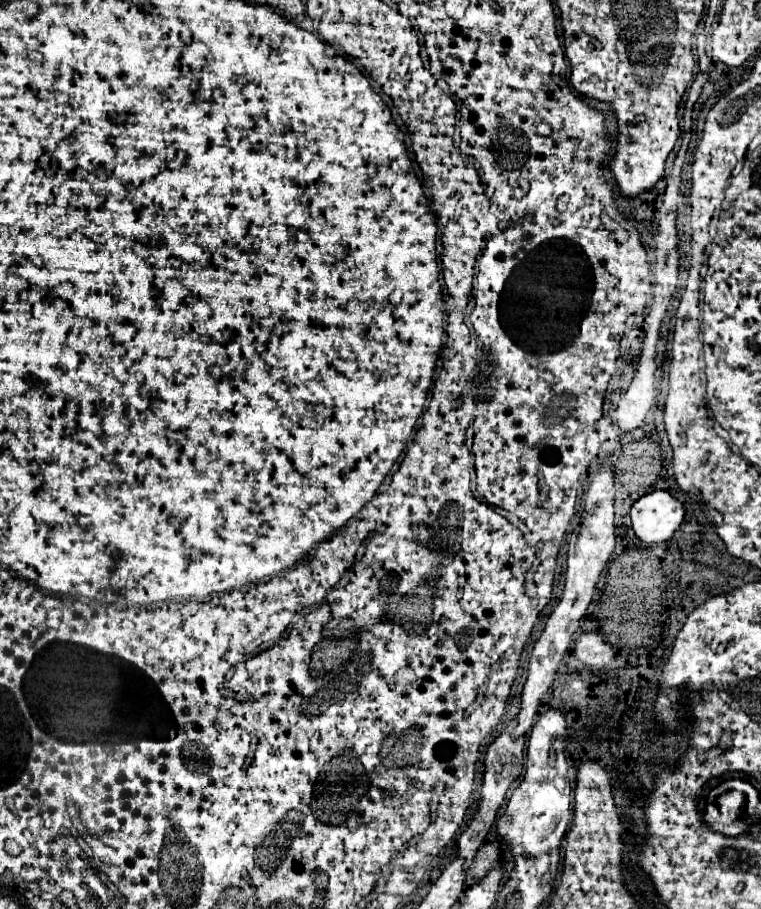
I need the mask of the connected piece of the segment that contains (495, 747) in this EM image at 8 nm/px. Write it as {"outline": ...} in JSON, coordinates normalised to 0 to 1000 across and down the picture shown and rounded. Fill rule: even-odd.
{"outline":[[[662,803],[662,805],[644,818],[641,829],[639,829],[639,836],[636,836],[636,860],[633,860],[631,889],[628,889],[628,893],[623,895],[620,904],[615,906],[615,911],[612,911],[612,913],[604,917],[604,922],[602,922],[602,942],[610,944],[612,948],[618,948],[618,946],[623,944],[625,935],[636,928],[636,922],[639,922],[644,909],[647,909],[649,902],[652,902],[652,893],[654,893],[654,889],[660,887],[662,876],[665,876],[670,862],[686,851],[686,847],[689,847],[689,829],[686,829],[686,825],[689,825],[689,814],[683,812],[683,814],[675,816],[673,810],[670,810],[670,803]]]}

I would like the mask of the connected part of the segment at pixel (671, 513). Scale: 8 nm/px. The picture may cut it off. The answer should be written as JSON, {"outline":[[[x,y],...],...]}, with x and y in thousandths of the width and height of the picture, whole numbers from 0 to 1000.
{"outline":[[[859,539],[838,548],[828,559],[830,581],[849,596],[880,594],[901,568],[901,559],[875,539]]]}

